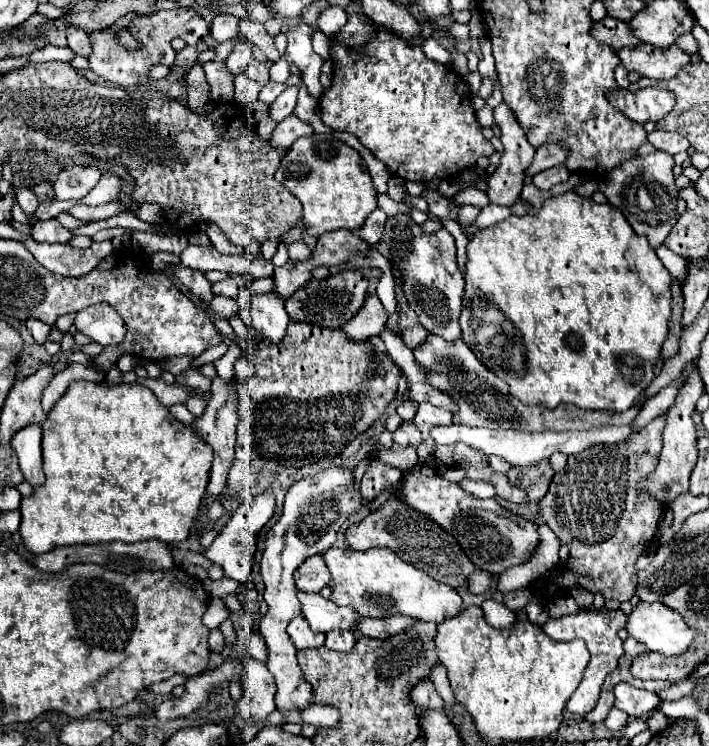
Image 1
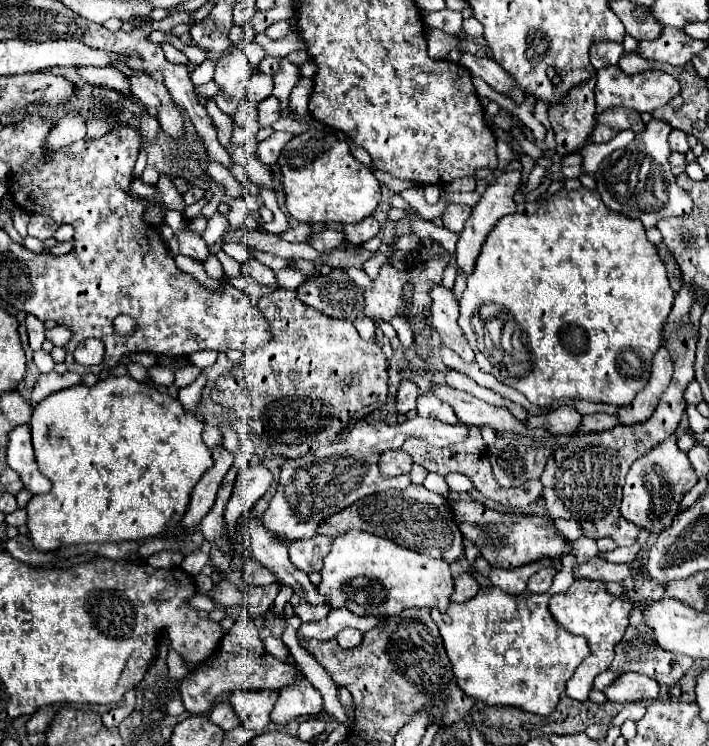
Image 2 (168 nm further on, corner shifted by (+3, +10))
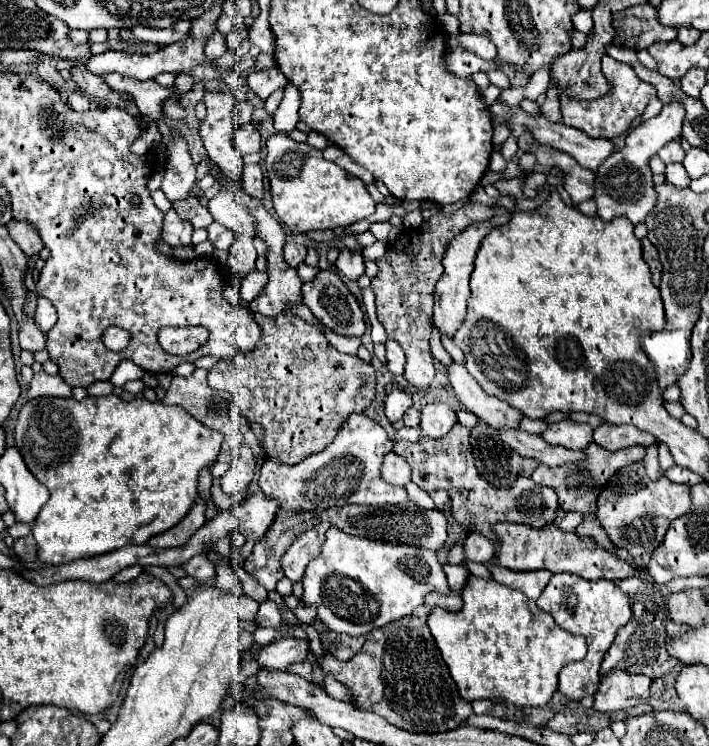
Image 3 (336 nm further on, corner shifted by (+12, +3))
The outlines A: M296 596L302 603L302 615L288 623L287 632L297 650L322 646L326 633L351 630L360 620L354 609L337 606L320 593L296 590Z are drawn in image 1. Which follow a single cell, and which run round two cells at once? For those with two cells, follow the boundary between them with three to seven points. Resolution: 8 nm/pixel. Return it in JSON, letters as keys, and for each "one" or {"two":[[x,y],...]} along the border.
{"A":{"two":[[303,614],[307,623],[314,630],[319,630],[324,635]]}}

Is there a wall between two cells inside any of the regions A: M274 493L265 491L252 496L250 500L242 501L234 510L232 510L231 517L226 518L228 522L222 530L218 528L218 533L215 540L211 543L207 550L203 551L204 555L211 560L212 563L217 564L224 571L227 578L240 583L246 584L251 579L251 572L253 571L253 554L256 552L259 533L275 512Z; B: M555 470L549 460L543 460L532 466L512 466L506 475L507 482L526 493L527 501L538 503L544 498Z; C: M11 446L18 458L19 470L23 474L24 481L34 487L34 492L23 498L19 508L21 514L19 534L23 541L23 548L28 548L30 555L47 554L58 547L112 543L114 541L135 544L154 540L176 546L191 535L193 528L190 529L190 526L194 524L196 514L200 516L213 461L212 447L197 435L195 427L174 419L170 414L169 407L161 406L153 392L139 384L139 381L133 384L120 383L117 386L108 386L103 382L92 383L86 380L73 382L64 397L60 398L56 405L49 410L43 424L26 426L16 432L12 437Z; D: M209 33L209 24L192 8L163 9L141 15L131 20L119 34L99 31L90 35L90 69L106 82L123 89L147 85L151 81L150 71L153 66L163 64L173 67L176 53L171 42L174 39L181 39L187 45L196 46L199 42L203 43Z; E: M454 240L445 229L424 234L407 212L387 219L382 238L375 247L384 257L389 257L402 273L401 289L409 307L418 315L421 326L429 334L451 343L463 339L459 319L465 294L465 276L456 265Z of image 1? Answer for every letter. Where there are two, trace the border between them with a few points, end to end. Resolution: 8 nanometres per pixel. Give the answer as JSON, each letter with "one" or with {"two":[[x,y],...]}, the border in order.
{"A":"one","B":"one","C":{"two":[[41,425],[41,454],[44,480],[42,485],[34,487]]},"D":{"two":[[126,28],[140,44],[137,49],[130,51],[124,48],[118,42],[118,34]]},"E":"one"}

